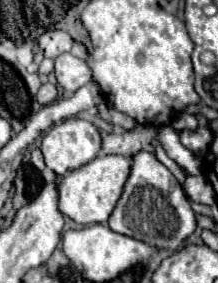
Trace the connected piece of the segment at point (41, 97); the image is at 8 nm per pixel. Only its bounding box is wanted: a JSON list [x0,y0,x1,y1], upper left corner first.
[37,83,57,105]

